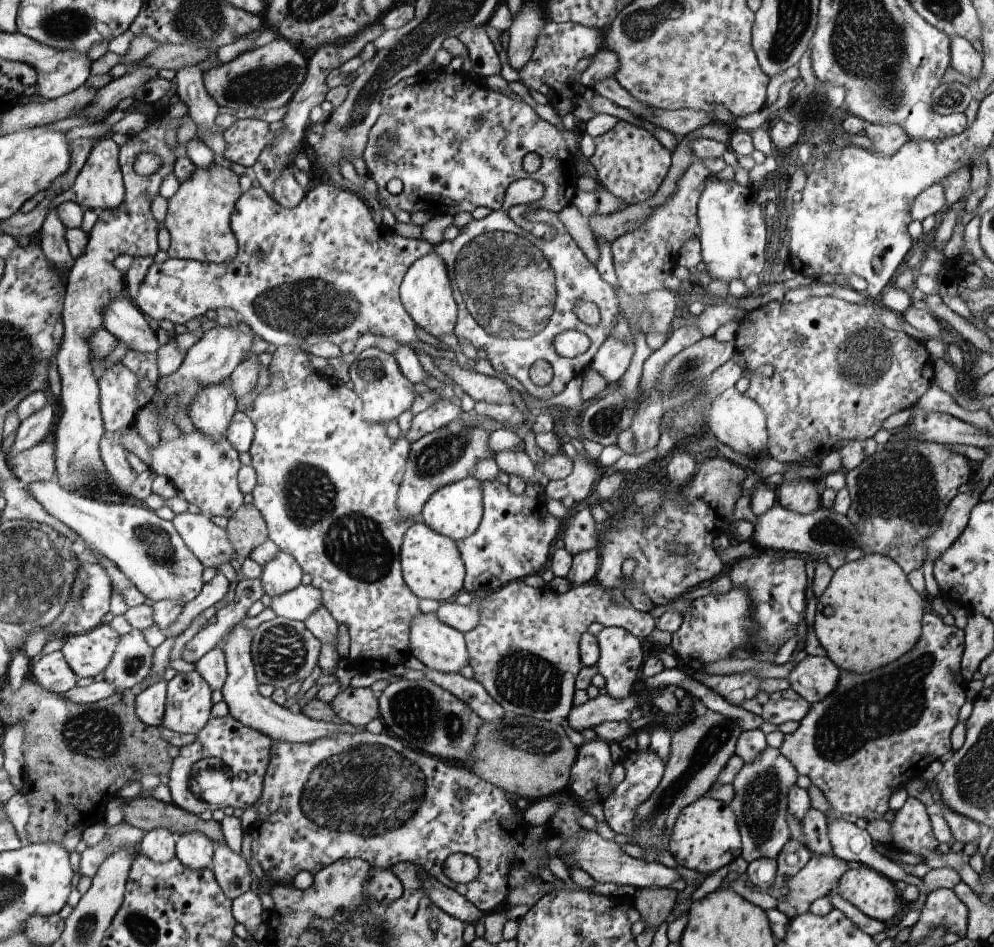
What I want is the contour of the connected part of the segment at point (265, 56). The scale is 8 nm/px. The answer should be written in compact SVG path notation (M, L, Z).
M279 36L264 46L244 52L232 62L205 71L202 78L208 94L218 102L218 106L240 110L244 106L257 106L262 98L276 98L276 108L282 108L304 82L307 61L300 49Z

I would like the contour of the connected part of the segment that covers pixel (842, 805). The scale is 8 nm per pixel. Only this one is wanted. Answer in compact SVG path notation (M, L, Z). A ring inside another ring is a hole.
M924 613L922 619L922 634L920 640L909 650L902 658L898 658L887 664L881 666L872 672L867 673L855 673L852 671L841 671L840 682L838 686L832 690L832 694L828 694L824 700L810 705L808 714L799 722L798 729L793 733L786 733L784 735L783 742L781 744L780 752L782 756L785 756L792 762L792 766L796 768L799 775L808 776L811 780L811 784L819 788L828 802L830 802L830 808L826 812L825 817L827 822L834 822L834 820L844 820L846 822L855 823L856 820L864 818L867 822L872 820L882 820L884 814L888 812L888 800L897 789L902 789L906 783L922 777L926 766L930 766L934 760L940 760L944 754L948 754L952 749L951 732L954 727L959 723L958 712L964 703L968 700L966 694L968 694L967 684L960 674L961 660L965 647L965 632L962 629L956 627L956 625L946 625L942 621L942 617L936 613Z

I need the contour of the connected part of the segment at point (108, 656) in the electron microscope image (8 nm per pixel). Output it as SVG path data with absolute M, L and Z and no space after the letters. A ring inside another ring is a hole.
M108 623L84 634L67 635L64 641L61 652L80 678L94 678L106 670L120 644L118 634Z

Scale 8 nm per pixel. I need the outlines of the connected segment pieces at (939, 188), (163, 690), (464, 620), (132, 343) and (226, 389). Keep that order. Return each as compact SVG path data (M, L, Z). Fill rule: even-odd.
M934 184L924 192L920 192L918 198L914 200L912 208L910 208L912 220L918 220L922 223L923 237L934 227L936 212L939 212L946 204L944 192L943 185Z
M156 682L135 696L135 711L144 723L162 726L167 697L167 682Z
M486 590L476 593L476 599L472 600L469 605L460 605L455 600L446 601L441 603L435 612L442 622L466 634L480 624L480 602L486 600L491 593L490 591L486 592Z
M125 293L112 300L105 317L104 329L130 350L146 354L156 352L161 347L144 314L128 300Z
M230 377L220 384L207 384L190 406L189 416L196 430L210 438L227 438L228 429L238 412L238 399Z

